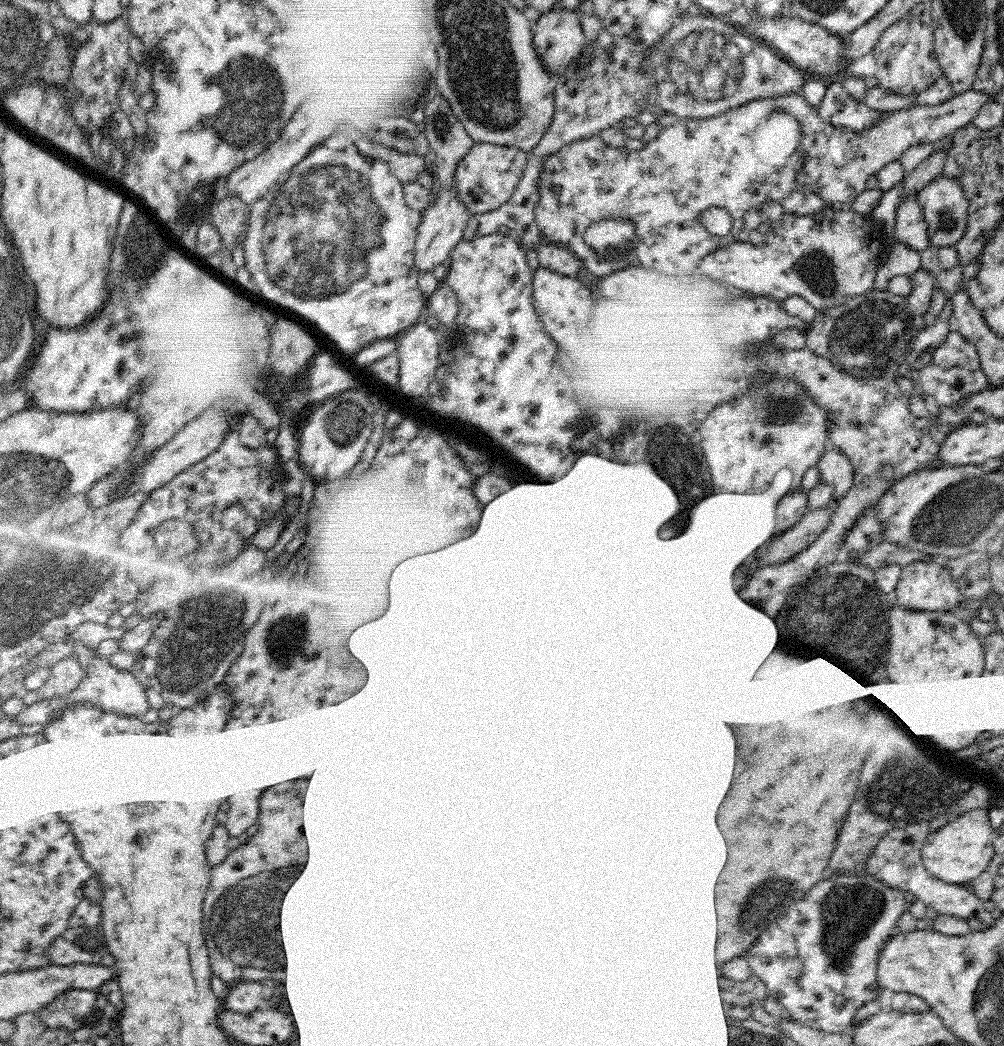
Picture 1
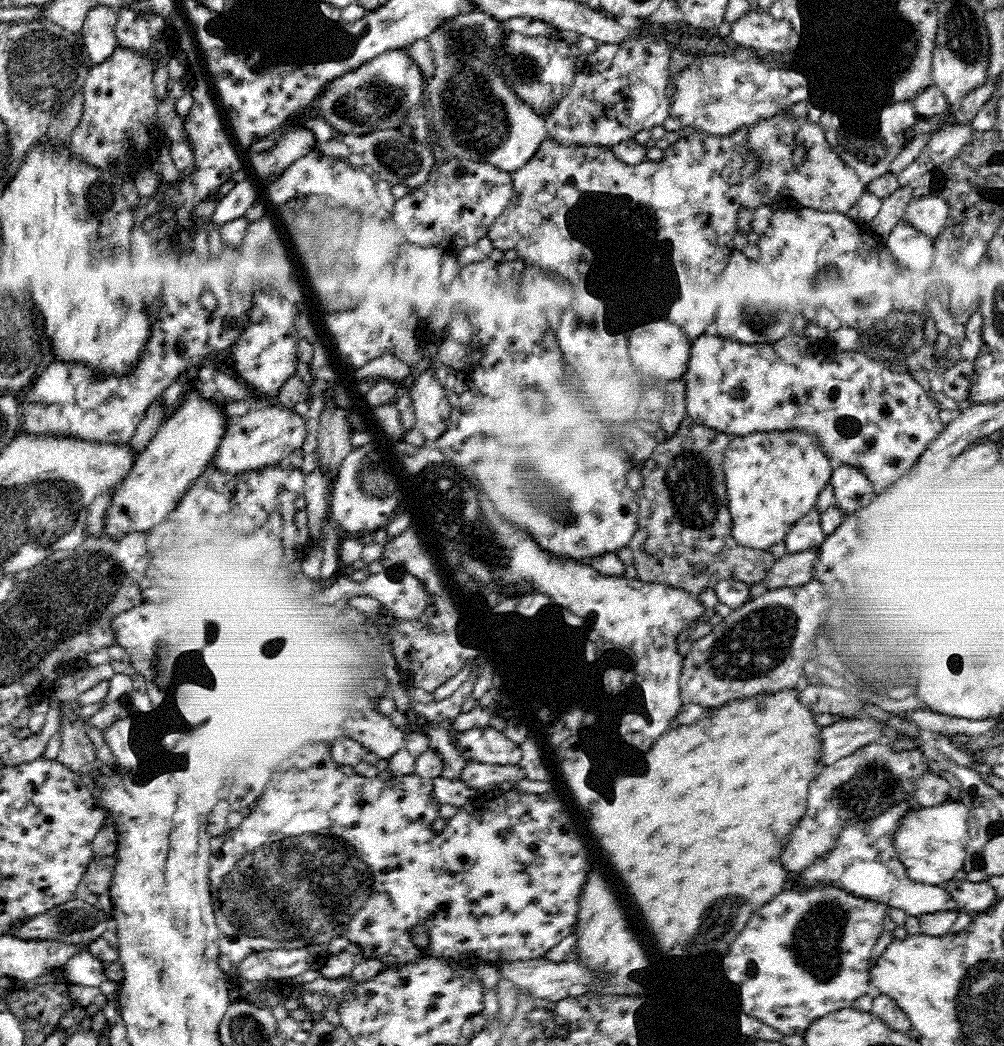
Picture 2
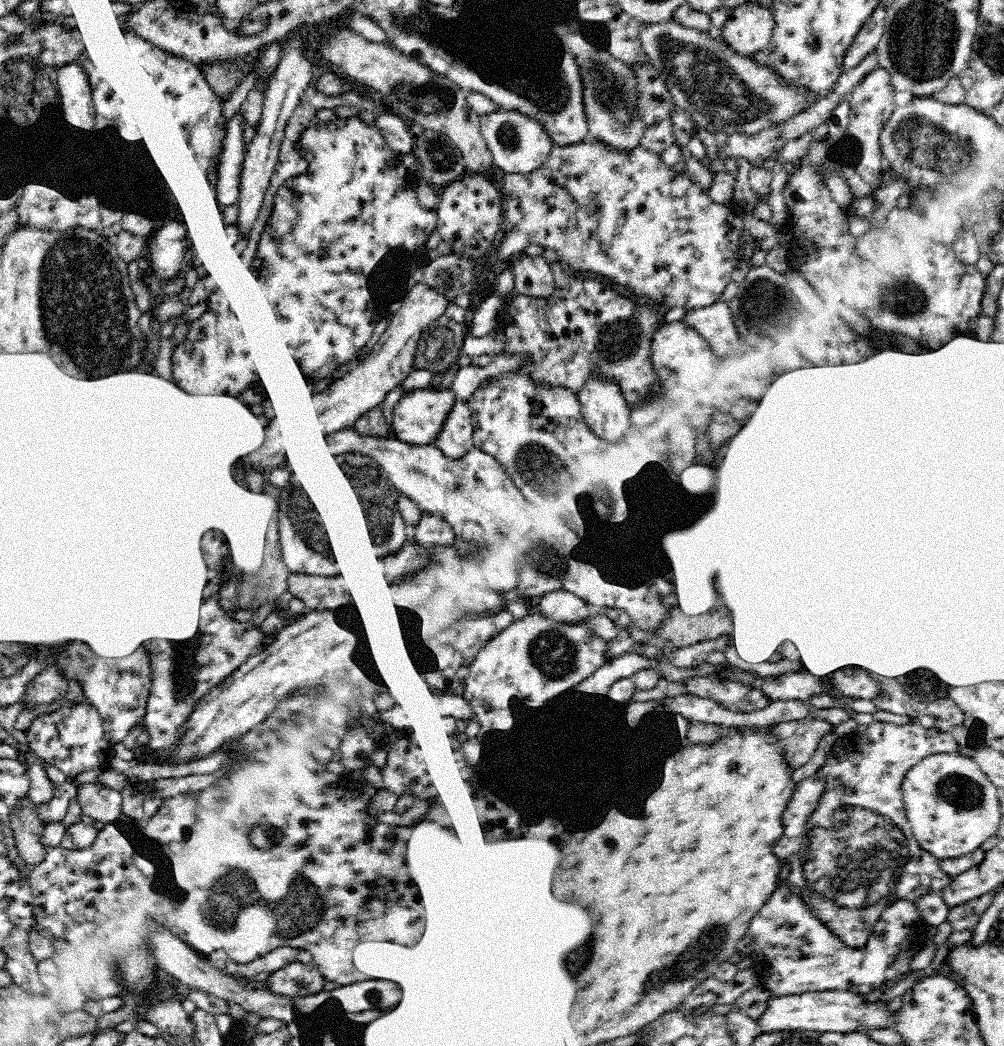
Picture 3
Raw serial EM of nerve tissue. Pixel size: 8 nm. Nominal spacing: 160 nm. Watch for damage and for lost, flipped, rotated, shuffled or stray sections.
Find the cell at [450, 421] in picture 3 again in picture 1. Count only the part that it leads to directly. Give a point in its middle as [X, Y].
[419, 354]

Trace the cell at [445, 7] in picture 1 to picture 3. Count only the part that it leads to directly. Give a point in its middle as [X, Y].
[519, 145]

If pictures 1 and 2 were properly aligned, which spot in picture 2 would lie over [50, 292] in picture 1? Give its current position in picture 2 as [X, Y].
[74, 313]

